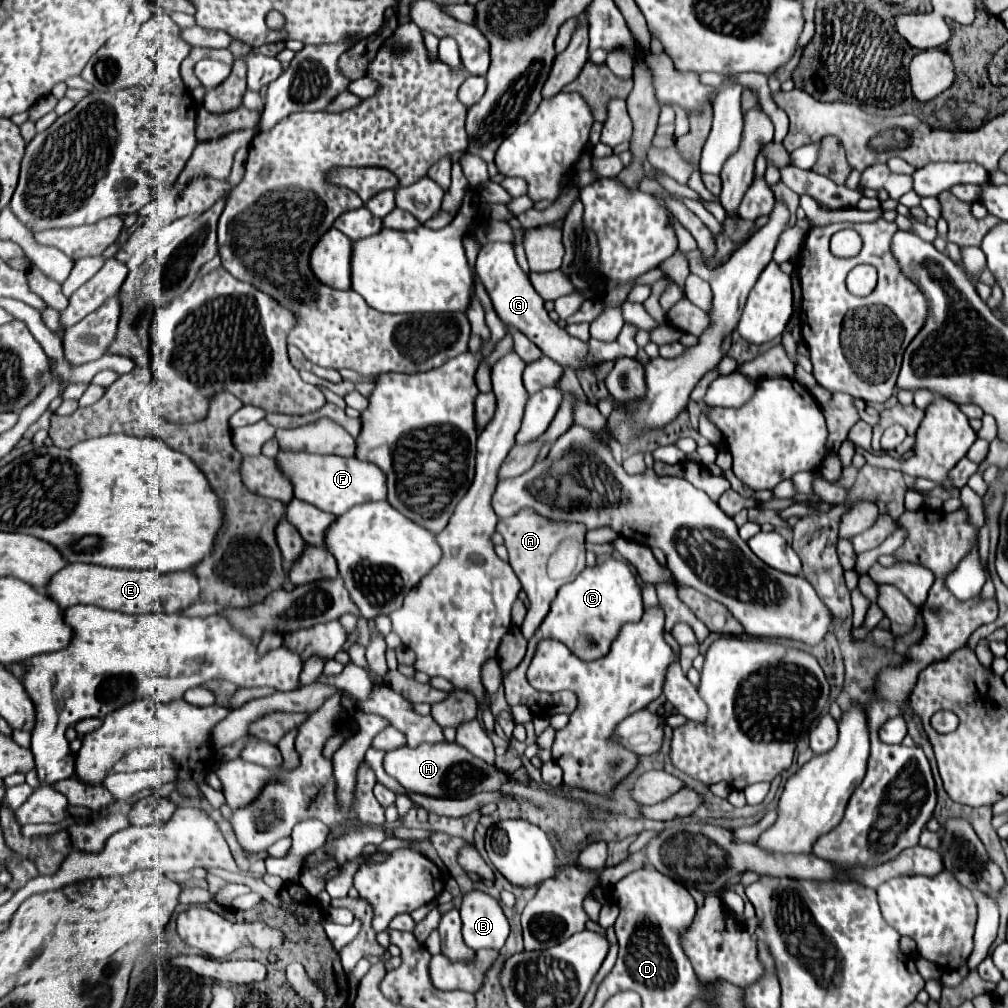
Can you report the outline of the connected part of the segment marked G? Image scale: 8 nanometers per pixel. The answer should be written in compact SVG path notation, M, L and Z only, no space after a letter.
M487 242L477 256L475 262L475 274L479 276L479 280L483 282L493 308L497 312L497 316L511 328L523 332L535 346L539 346L539 350L549 356L551 360L559 362L561 366L571 366L571 368L585 368L583 356L587 354L587 346L569 336L563 328L559 328L547 314L545 306L543 306L543 298L535 292L533 284L529 282L529 276L519 268L517 260L515 260L515 250L513 244L507 242Z

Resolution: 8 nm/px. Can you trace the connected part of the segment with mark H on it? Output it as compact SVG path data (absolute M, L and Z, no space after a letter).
M423 742L417 748L401 746L385 754L383 768L405 790L431 796L431 798L451 798L451 800L463 800L479 792L499 790L507 780L499 768L481 762L479 758L471 756L465 748L461 748L455 742L441 742L441 744Z

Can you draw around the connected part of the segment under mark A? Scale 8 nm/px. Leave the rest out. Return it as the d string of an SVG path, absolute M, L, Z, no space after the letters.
M525 508L509 518L499 518L497 532L505 540L505 548L509 552L509 564L511 564L515 576L519 578L523 590L527 592L527 598L529 598L529 610L527 610L525 622L521 626L521 632L525 638L531 638L533 632L539 628L539 624L543 622L543 618L547 616L549 604L555 598L557 590L567 582L563 578L549 578L549 572L547 572L549 556L555 552L555 548L559 548L559 544L563 540L575 540L575 544L579 548L583 548L581 558L577 560L577 564L581 564L581 570L583 570L585 568L585 532L587 530L583 524L567 522L567 520L553 520L547 516L539 516L531 508Z

